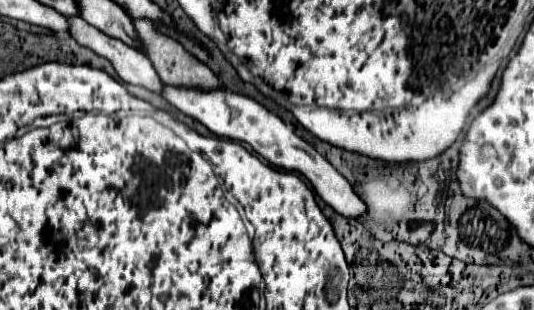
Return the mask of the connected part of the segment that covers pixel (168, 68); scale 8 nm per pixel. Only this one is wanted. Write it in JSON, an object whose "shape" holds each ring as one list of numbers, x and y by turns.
{"shape":[[132,18,132,26,138,34,138,42,142,42,142,54,146,54,146,58,150,58,154,70,158,72,158,76,162,78,164,84,172,84,172,86,202,86,202,88,218,88,222,86,220,80,212,74,212,70,202,64,198,58,194,58,190,52,184,50,184,46,170,38,168,34,162,34,154,22,150,22,148,18]]}

